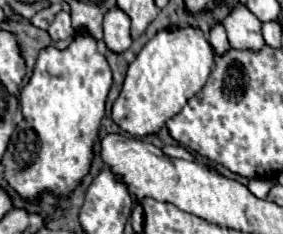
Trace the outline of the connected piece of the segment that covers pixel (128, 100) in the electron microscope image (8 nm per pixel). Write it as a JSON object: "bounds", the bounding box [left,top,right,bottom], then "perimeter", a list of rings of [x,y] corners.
{"bounds":[112,28,214,138],"perimeter":[[[176,28],[158,32],[128,66],[120,96],[112,104],[112,120],[134,138],[158,134],[168,118],[176,116],[188,98],[202,90],[212,64],[214,52],[200,30]]]}

